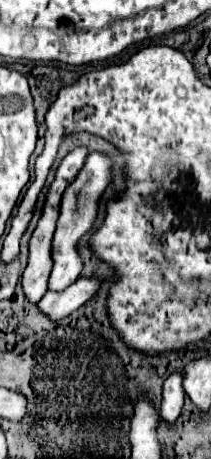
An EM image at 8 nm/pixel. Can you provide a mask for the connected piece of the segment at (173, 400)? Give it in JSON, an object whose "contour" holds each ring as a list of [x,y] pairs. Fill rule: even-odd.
{"contour":[[[173,373],[163,385],[163,399],[161,399],[161,407],[159,407],[159,417],[167,423],[175,423],[177,417],[181,415],[183,397],[185,397],[181,381],[183,381],[181,375]]]}

